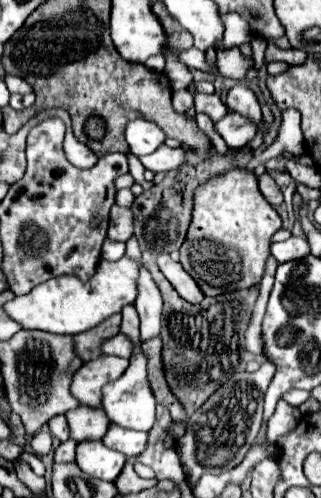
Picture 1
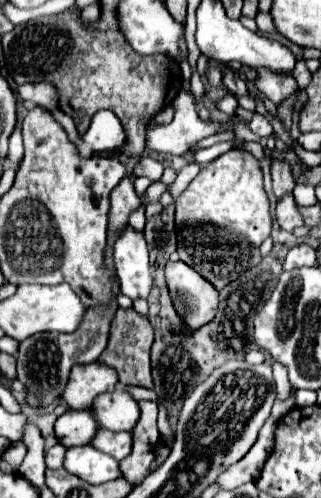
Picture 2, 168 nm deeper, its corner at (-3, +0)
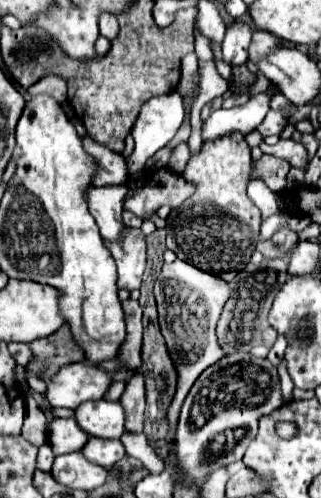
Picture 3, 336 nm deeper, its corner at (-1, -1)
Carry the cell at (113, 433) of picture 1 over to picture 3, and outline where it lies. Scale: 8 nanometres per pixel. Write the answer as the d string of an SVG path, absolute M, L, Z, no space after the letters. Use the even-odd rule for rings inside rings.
M91 437L87 445L81 449L89 461L97 461L97 465L103 465L111 469L117 461L125 457L125 447L119 439L101 439L101 437Z

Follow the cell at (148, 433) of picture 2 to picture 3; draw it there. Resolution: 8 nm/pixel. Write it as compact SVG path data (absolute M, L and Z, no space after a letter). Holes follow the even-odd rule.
M135 373L129 381L127 381L127 389L121 397L121 405L125 409L127 415L127 423L125 429L129 433L143 433L145 427L145 383L143 383L143 375Z

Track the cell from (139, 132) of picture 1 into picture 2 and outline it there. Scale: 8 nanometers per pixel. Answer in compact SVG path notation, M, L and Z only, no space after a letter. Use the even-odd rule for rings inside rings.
M181 90L179 112L175 112L171 124L147 130L147 148L181 156L185 150L193 148L199 140L221 132L235 132L239 124L247 124L247 120L243 120L241 116L229 116L227 122L213 122L199 118L191 94L187 90Z

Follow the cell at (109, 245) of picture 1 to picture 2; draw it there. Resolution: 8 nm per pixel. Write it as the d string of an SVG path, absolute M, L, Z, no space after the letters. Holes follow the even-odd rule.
M127 226L127 232L113 244L113 262L121 292L131 300L147 298L153 278L149 272L149 254L143 232L135 232L135 228Z

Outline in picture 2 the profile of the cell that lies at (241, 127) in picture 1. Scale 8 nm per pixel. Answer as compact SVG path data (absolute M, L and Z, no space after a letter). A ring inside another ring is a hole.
M255 114L255 116L251 118L249 128L251 128L255 134L259 134L261 138L269 138L269 136L273 134L273 126L271 126L271 122L269 122L265 116L261 116L261 114Z

